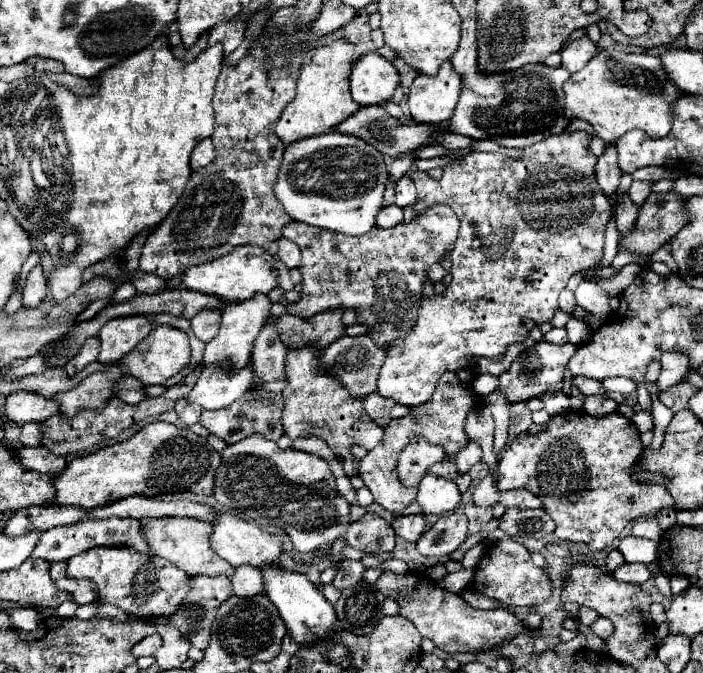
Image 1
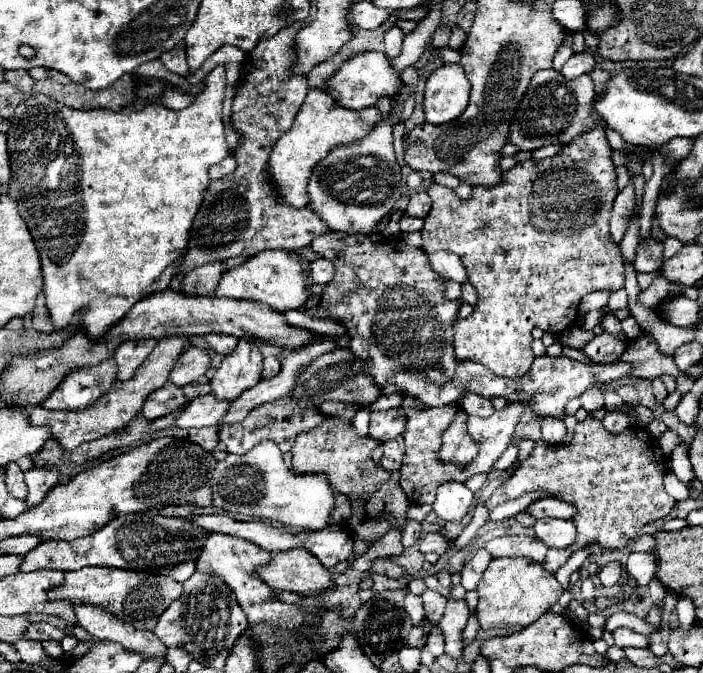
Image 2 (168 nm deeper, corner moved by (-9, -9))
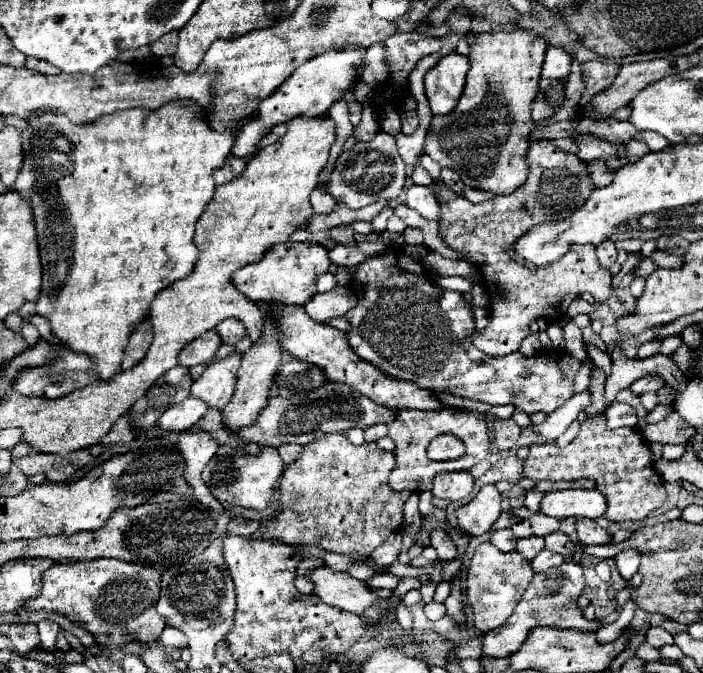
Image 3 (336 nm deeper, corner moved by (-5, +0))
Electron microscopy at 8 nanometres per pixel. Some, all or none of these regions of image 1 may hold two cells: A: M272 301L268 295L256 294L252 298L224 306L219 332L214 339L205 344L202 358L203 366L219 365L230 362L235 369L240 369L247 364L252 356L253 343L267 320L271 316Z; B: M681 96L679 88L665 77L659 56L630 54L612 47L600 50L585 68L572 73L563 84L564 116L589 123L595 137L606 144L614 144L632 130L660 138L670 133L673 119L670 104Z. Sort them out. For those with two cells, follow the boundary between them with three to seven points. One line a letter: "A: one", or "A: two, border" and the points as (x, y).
A: one
B: one

